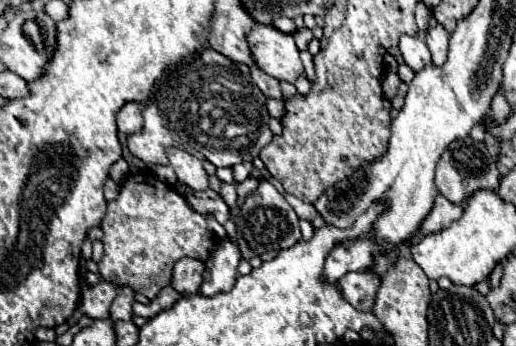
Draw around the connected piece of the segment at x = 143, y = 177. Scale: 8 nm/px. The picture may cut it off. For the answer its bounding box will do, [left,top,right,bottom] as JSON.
[98,172,216,298]

